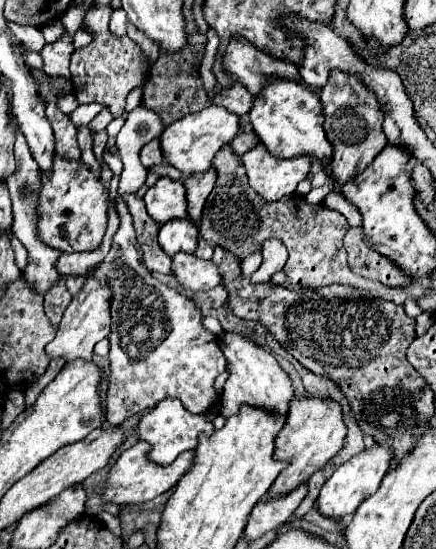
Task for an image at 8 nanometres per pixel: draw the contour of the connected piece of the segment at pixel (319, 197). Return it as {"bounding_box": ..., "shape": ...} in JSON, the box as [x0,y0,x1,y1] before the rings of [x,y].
{"bounding_box":[305,181,334,204],"shape":[[[327,181],[324,185],[312,188],[311,191],[305,196],[305,199],[311,204],[319,204],[323,201],[325,196],[334,190],[334,186],[330,181]]]}

